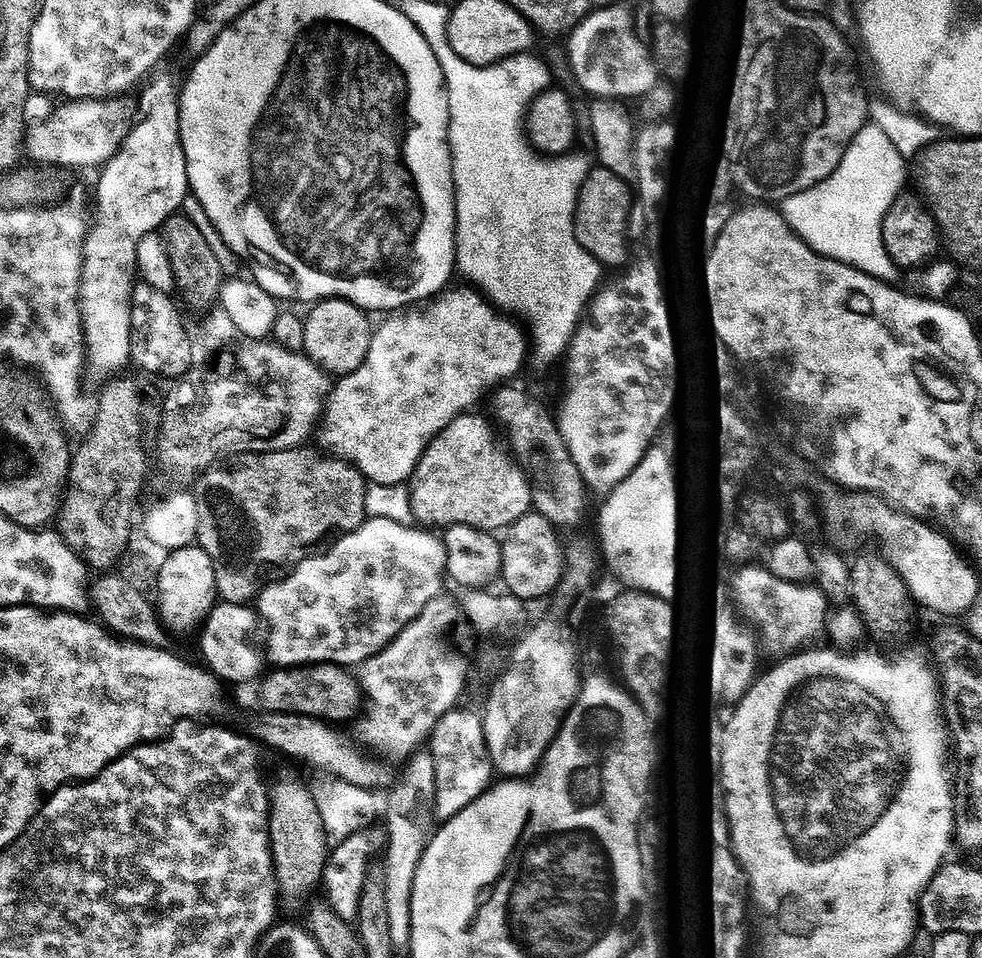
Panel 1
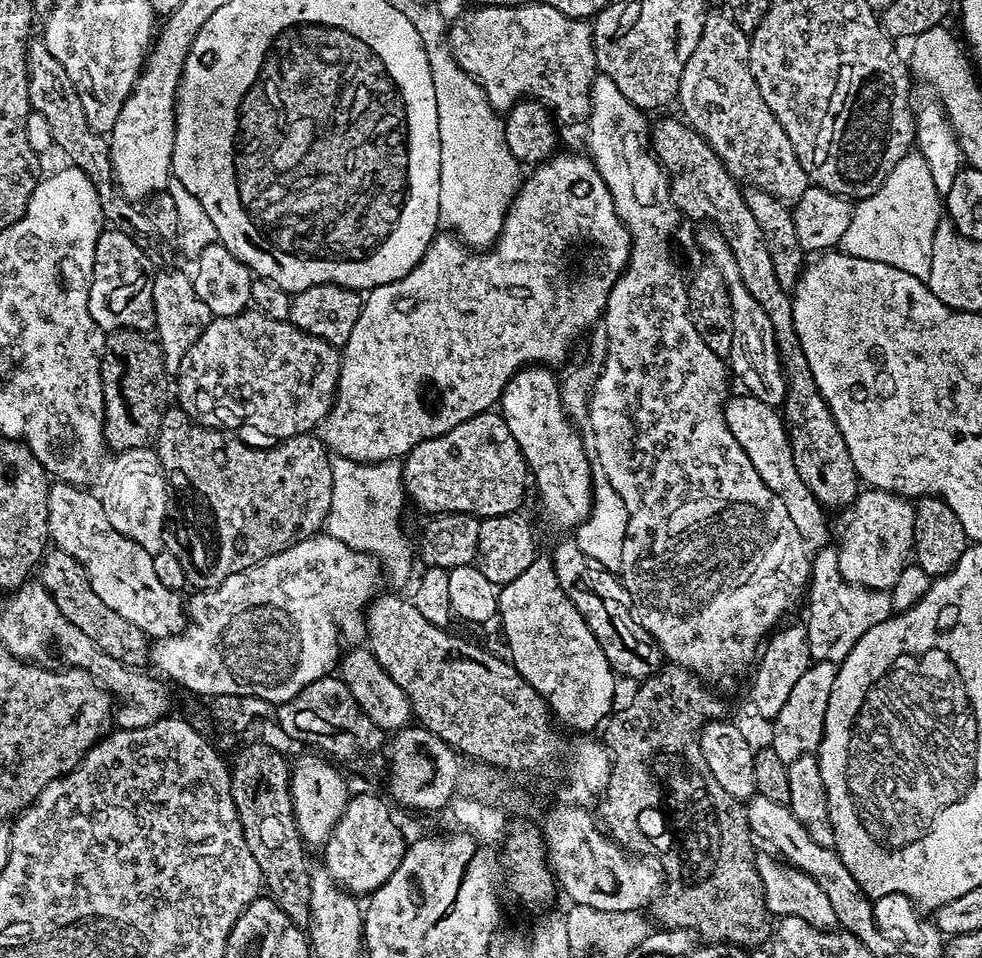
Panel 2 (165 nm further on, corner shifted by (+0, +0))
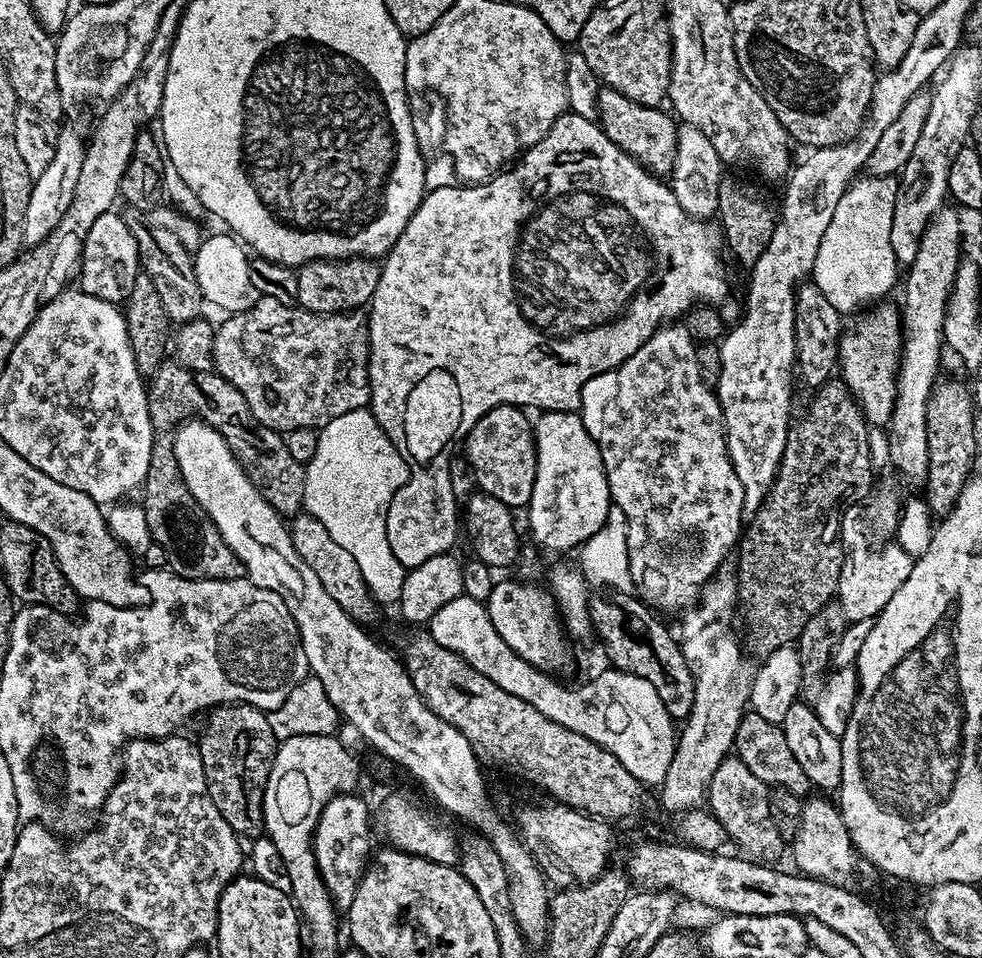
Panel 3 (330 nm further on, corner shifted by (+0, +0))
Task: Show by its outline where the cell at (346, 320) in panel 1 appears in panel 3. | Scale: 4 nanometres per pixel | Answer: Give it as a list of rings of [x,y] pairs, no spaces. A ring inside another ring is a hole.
[[[351,256],[349,260],[311,260],[309,264],[299,265],[297,276],[297,298],[295,303],[301,308],[325,316],[331,312],[350,312],[360,310],[371,301],[378,286],[381,265],[375,259]]]

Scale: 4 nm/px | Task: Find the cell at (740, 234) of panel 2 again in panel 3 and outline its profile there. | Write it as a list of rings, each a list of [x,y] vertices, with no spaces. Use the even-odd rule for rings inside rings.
[[[601,87],[597,94],[597,117],[601,130],[626,154],[630,154],[643,168],[664,178],[675,164],[677,121],[663,107],[651,108],[626,98],[618,90]]]

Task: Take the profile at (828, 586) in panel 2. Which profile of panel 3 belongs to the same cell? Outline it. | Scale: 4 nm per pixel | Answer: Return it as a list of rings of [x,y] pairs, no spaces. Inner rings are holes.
[[[889,542],[885,548],[848,548],[844,557],[842,574],[836,587],[836,596],[840,600],[839,611],[845,621],[851,622],[860,619],[875,620],[880,612],[894,598],[898,586],[910,578],[910,570],[914,558],[902,550],[902,546]]]

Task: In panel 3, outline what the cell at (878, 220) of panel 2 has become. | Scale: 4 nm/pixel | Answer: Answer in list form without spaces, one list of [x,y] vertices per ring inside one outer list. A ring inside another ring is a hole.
[[[865,175],[857,179],[842,194],[834,210],[834,218],[830,218],[826,234],[822,234],[810,280],[818,286],[818,290],[822,290],[822,294],[826,294],[826,302],[830,302],[830,306],[834,306],[842,314],[848,314],[855,308],[863,309],[871,302],[887,297],[884,295],[895,284],[897,287],[898,262],[890,246],[890,226],[900,185],[901,181],[895,175]]]

